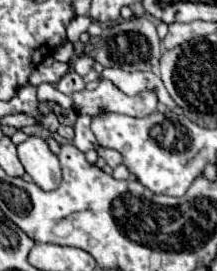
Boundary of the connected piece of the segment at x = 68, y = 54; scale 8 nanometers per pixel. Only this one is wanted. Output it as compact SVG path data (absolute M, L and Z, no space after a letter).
M66 41L64 44L60 45L60 47L58 46L54 50L53 57L57 61L68 63L74 54L75 50L73 44L69 41Z

